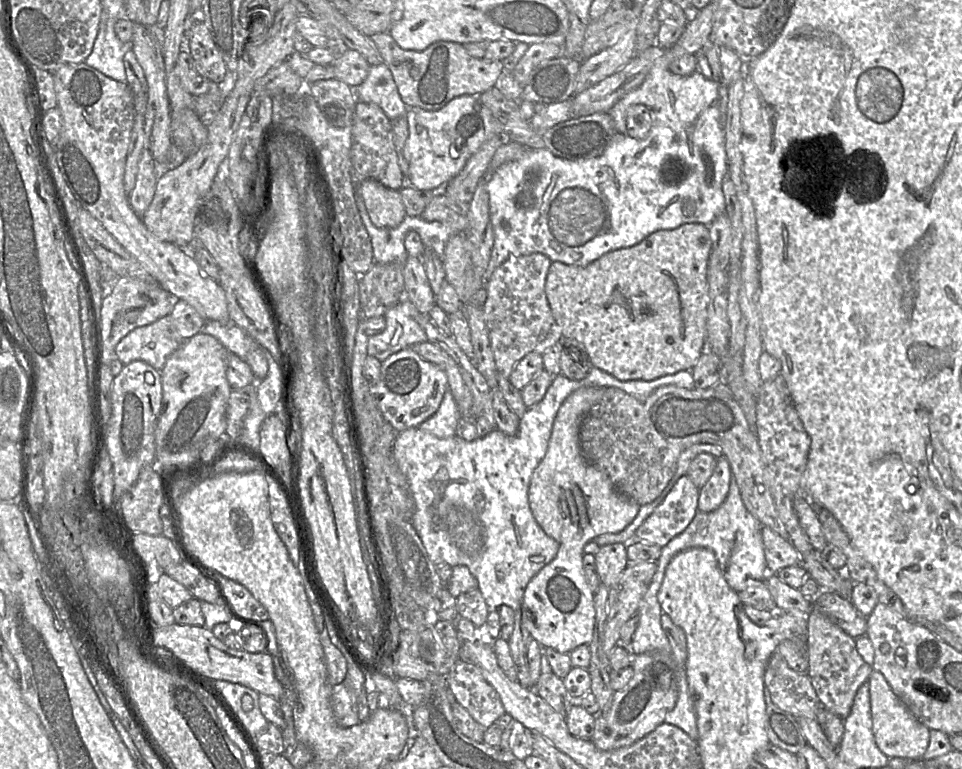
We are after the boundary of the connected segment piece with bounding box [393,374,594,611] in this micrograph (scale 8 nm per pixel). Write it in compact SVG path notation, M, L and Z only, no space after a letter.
M559 374L553 377L544 397L536 405L527 408L523 416L519 419L518 431L515 435L506 435L498 429L493 429L487 435L473 441L466 441L456 434L449 438L438 438L433 434L421 430L419 427L412 427L398 432L393 443L393 454L400 470L407 478L410 490L415 502L415 511L412 517L412 524L416 529L426 552L434 565L447 563L451 568L457 565L466 566L477 580L477 588L480 590L487 606L488 611L497 611L501 605L506 605L516 611L523 610L523 595L530 580L557 555L559 544L556 540L548 536L536 523L528 502L528 489L533 471L546 454L548 442L552 432L552 426L556 414L564 400L575 390L581 387L594 387L588 379L570 380Z

